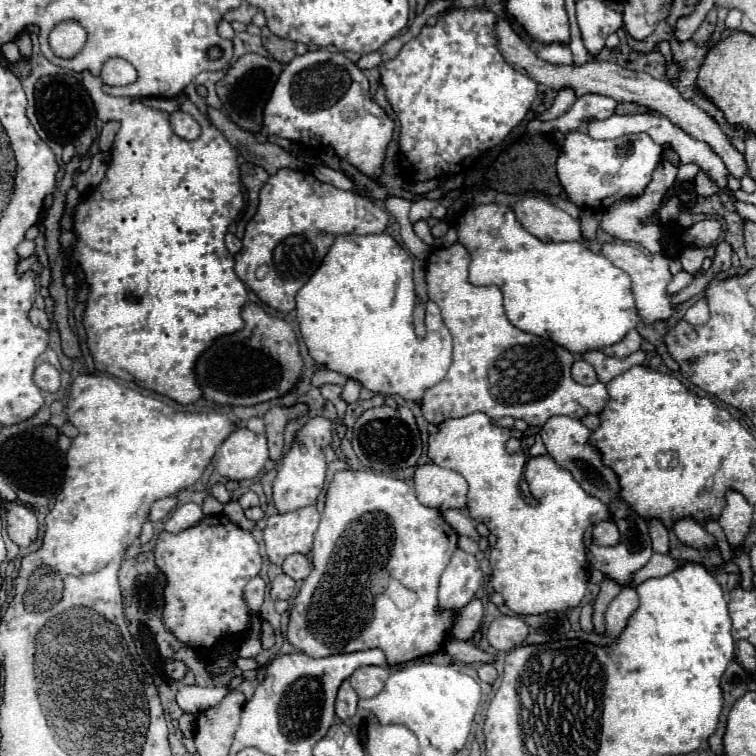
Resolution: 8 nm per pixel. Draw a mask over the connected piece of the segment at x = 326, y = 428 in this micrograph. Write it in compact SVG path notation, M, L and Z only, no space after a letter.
M326 417L310 419L298 433L296 443L278 465L278 475L274 479L274 505L280 513L288 513L316 503L316 497L320 495L326 477L326 459L322 447L330 445L330 437L332 437L332 421Z

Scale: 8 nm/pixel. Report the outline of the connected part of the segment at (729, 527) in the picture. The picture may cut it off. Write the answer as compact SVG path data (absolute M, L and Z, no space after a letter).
M726 491L724 495L726 505L718 517L718 523L722 525L726 539L732 547L740 545L744 541L744 535L750 529L752 523L752 505L744 499L742 493L738 491Z

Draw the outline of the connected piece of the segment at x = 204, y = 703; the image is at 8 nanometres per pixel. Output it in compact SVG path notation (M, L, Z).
M182 685L176 693L176 703L180 709L192 715L200 715L202 711L218 705L222 697L226 697L226 687L196 687L196 685Z

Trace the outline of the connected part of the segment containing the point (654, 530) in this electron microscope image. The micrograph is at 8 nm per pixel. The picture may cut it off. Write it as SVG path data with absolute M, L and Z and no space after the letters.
M652 517L652 519L648 521L648 525L650 525L652 549L654 549L656 553L662 553L662 555L666 555L666 553L668 553L668 531L666 531L664 523L662 523L660 519Z

